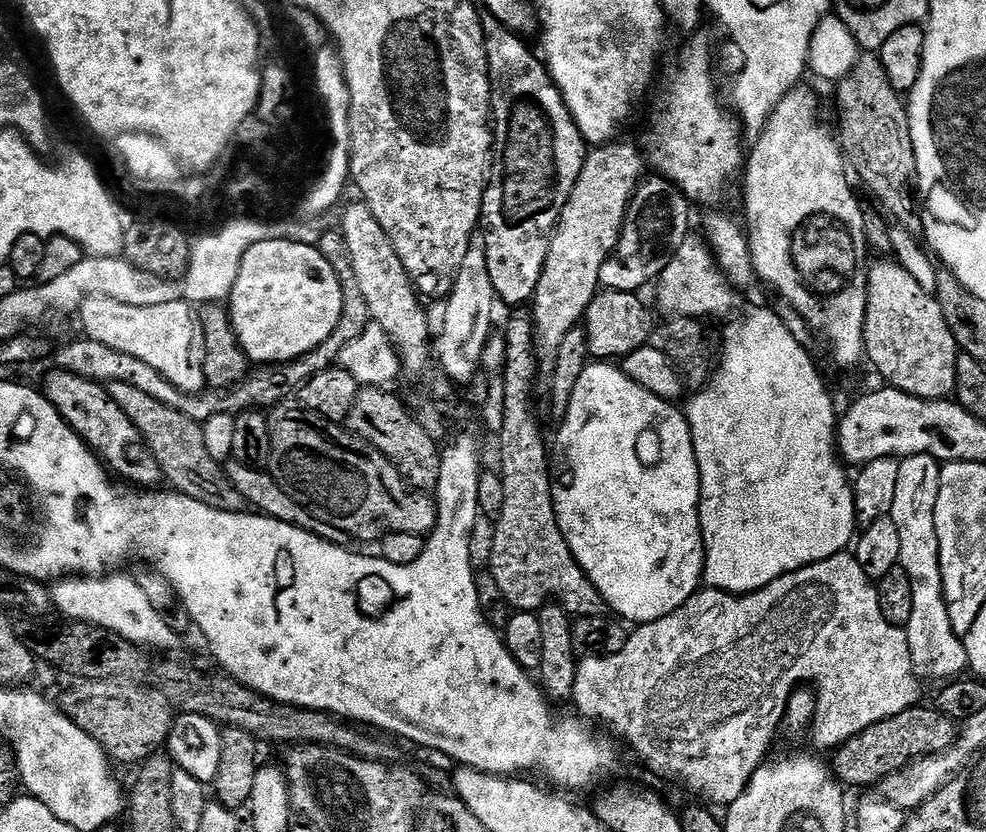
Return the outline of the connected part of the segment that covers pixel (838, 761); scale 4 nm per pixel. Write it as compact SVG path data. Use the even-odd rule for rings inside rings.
M913 706L894 718L886 718L835 749L833 756L836 757L830 760L830 768L841 785L879 785L909 764L953 747L958 739L957 721L946 718L946 714L936 711L935 707L920 707Z

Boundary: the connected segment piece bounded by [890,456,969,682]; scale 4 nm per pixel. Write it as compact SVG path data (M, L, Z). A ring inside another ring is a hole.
M932 456L903 457L900 460L900 469L898 470L898 494L894 498L894 506L890 513L890 519L898 526L898 535L902 538L899 567L906 570L906 574L910 578L910 586L914 590L914 614L910 614L910 622L906 626L908 645L912 655L912 669L915 670L917 677L924 682L927 680L951 682L963 677L969 671L968 651L964 648L963 639L954 634L954 630L950 626L950 614L942 586L938 530L934 530L934 506L938 506L940 470L941 465Z

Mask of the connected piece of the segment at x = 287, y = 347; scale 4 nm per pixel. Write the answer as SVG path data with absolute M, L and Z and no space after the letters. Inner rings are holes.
M279 240L272 244L258 242L246 250L238 278L232 287L230 311L232 325L238 342L256 366L290 364L292 361L313 352L338 326L342 318L342 286L326 258L322 258L319 247L299 240Z

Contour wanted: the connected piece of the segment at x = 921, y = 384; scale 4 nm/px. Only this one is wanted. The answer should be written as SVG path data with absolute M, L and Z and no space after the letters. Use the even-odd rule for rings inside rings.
M895 259L880 260L868 270L868 305L866 306L866 322L864 323L864 350L867 363L876 367L885 385L897 388L911 396L923 400L947 400L956 390L956 357L958 349L954 334L950 334L950 326L946 326L946 318L942 318L942 306L935 295L922 286L906 270L897 264Z

